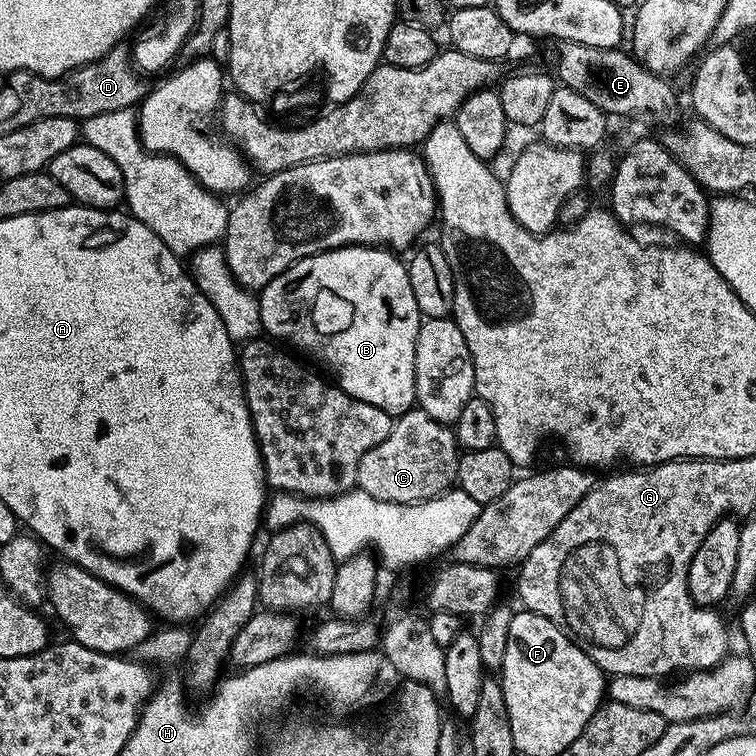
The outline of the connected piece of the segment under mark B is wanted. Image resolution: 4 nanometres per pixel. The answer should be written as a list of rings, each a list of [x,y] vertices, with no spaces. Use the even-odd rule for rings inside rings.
[[[351,244],[349,248],[335,248],[327,252],[320,252],[317,256],[307,256],[290,265],[278,278],[274,278],[265,288],[259,289],[260,317],[262,329],[273,341],[285,340],[297,348],[297,353],[305,352],[312,360],[317,360],[325,373],[332,372],[331,379],[336,387],[341,388],[346,394],[358,398],[362,402],[370,402],[370,406],[378,406],[378,410],[387,412],[389,416],[398,418],[403,412],[416,404],[416,379],[414,378],[414,358],[416,357],[416,339],[422,323],[422,317],[418,310],[418,302],[414,302],[414,289],[410,287],[410,274],[407,263],[400,260],[395,251],[379,246],[365,246]]]

